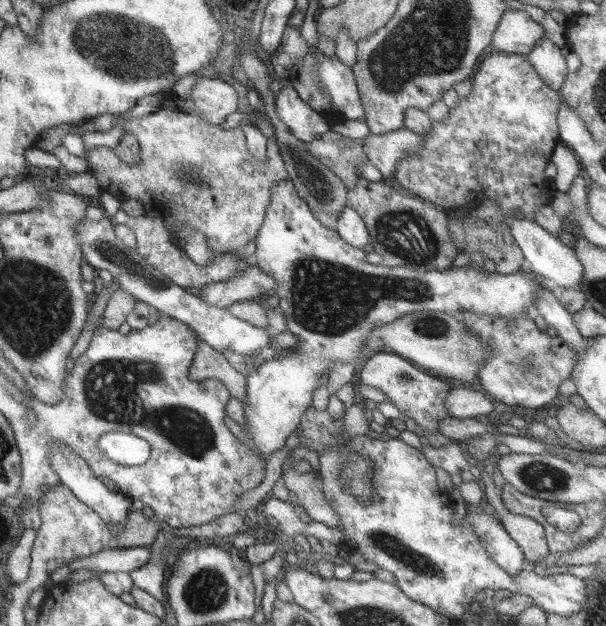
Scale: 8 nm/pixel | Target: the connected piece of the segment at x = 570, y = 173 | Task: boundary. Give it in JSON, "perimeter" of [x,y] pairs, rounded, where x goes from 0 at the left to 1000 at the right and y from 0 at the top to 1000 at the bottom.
{"perimeter":[[[922,227],[917,232],[913,249],[914,278],[911,283],[917,302],[922,307],[934,308],[947,288],[964,278],[959,260],[949,246],[931,228]]]}

